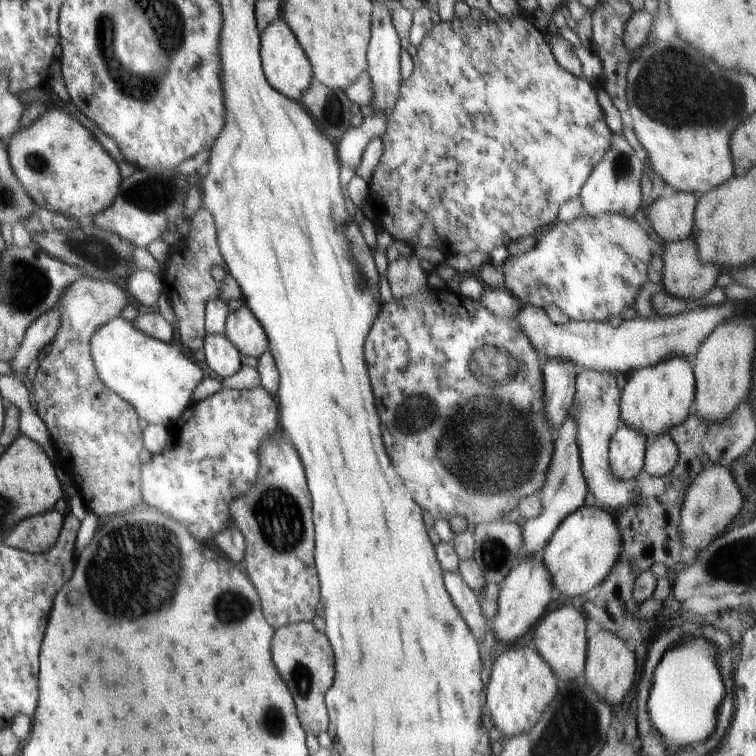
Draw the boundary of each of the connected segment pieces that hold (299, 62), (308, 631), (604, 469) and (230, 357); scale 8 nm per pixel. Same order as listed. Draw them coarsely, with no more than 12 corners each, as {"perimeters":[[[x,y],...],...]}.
{"perimeters":[[[282,16],[261,32],[268,82],[300,103],[313,68]],[[312,623],[275,629],[272,660],[307,735],[328,728],[330,642]],[[610,373],[575,376],[573,416],[582,474],[600,508],[635,503],[613,476],[609,442],[622,425]],[[205,333],[210,370],[224,379],[243,365],[225,334]]]}

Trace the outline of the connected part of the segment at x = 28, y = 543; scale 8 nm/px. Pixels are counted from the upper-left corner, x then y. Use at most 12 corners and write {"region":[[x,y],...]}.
{"region":[[56,509],[26,517],[3,543],[48,552],[65,514]]}

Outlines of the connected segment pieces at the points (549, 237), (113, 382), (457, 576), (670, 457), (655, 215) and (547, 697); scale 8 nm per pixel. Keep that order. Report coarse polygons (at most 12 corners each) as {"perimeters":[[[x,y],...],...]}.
{"perimeters":[[[634,216],[556,220],[502,266],[520,303],[607,322],[653,256]],[[121,316],[92,335],[100,380],[165,426],[205,378]],[[459,571],[444,572],[446,590],[476,640],[490,631],[479,594]],[[668,433],[648,437],[643,470],[651,477],[676,466],[678,447]],[[676,191],[649,206],[664,244],[691,236],[698,197]],[[506,650],[486,704],[496,737],[529,733],[557,676],[536,650]]]}

